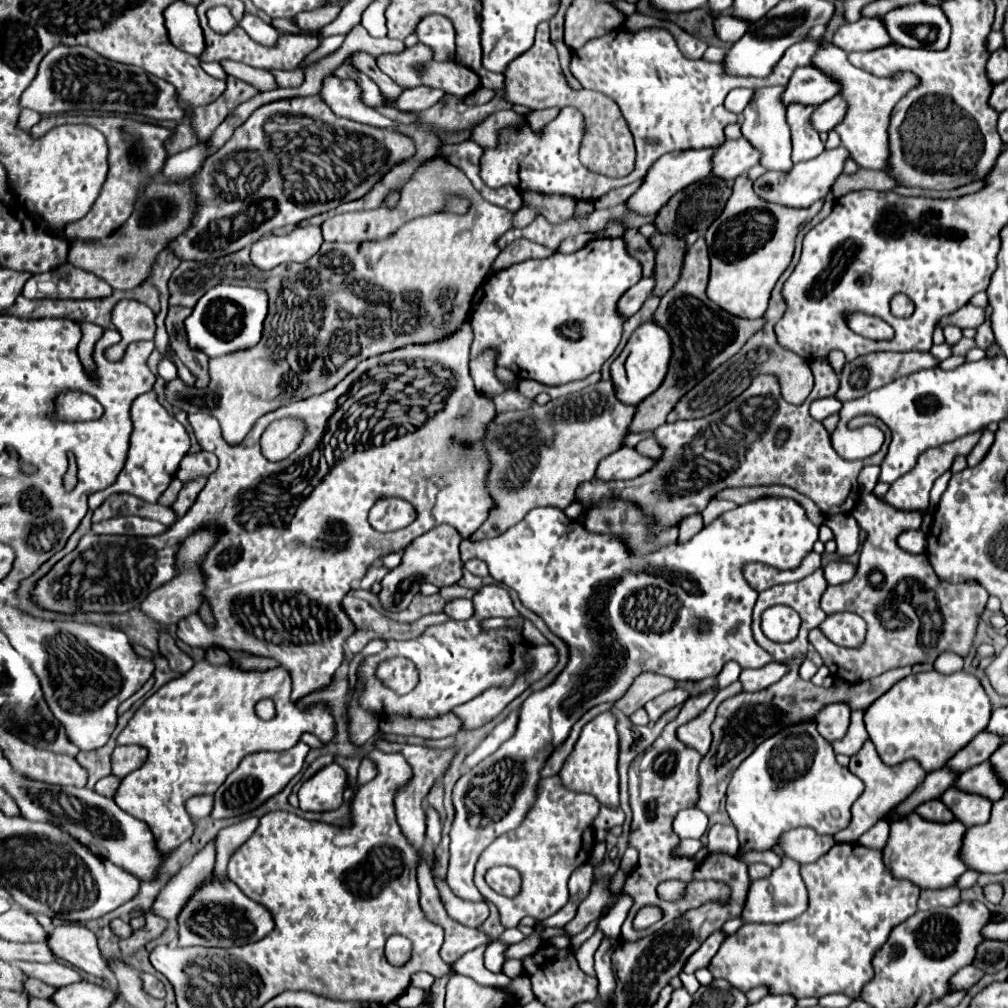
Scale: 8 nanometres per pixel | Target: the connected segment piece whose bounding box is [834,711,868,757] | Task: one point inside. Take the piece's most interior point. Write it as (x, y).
(857, 734)

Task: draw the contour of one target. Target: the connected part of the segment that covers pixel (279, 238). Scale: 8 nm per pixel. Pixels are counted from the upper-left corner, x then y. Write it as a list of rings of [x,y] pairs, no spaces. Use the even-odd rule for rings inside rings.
[[[316,225],[296,227],[288,235],[268,235],[252,245],[252,261],[256,267],[268,271],[282,263],[304,263],[322,245],[322,233]]]

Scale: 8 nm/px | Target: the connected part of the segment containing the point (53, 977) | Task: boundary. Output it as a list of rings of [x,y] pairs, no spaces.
[[[20,961],[18,967],[24,973],[28,973],[32,977],[38,977],[38,979],[42,979],[44,983],[48,983],[48,985],[52,985],[56,989],[82,981],[82,975],[74,967],[62,965],[58,961],[52,961],[52,963],[28,963],[28,961]]]

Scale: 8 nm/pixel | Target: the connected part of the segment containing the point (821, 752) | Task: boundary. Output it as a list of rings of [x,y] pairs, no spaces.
[[[800,723],[800,725],[794,725],[794,727],[786,727],[782,729],[778,735],[766,739],[762,745],[756,747],[756,751],[742,761],[742,765],[734,771],[732,775],[732,781],[728,785],[728,793],[726,793],[726,811],[734,823],[734,827],[738,829],[738,841],[740,841],[740,849],[738,849],[738,855],[740,853],[746,853],[746,851],[768,851],[772,847],[778,845],[778,839],[784,831],[790,831],[790,829],[796,829],[796,827],[812,827],[818,835],[836,835],[838,831],[846,829],[848,823],[850,823],[850,807],[852,803],[862,795],[864,791],[864,783],[860,783],[860,779],[850,773],[850,769],[842,767],[838,761],[836,761],[836,755],[832,751],[832,747],[828,747],[828,743],[824,743],[824,739],[820,739],[820,733],[816,731],[816,723]]]

